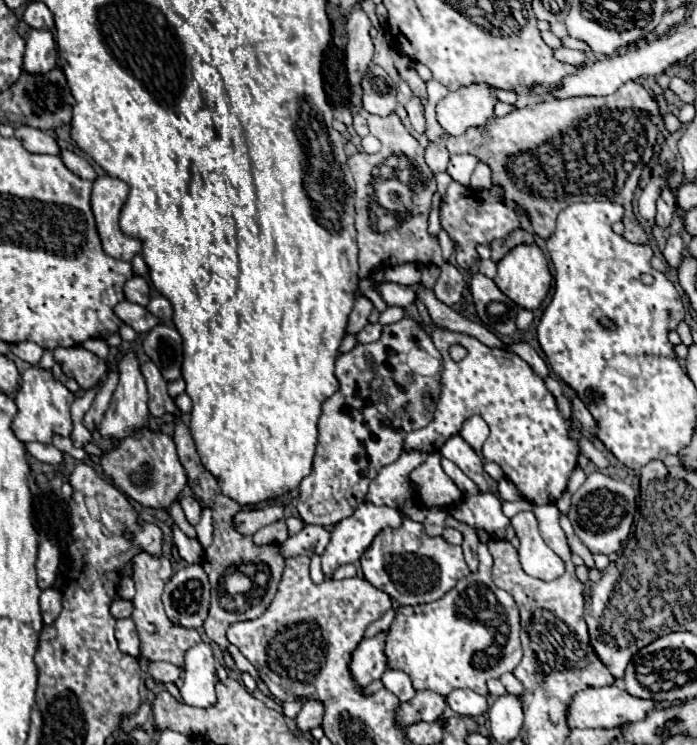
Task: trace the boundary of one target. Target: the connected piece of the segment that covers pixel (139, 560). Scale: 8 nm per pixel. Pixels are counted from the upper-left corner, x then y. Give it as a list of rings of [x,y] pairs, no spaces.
[[[138,554],[134,556],[134,582],[136,582],[136,596],[134,596],[134,612],[132,620],[136,624],[138,636],[140,636],[140,656],[146,662],[171,662],[184,667],[184,656],[188,648],[192,648],[200,634],[196,630],[188,630],[182,626],[176,626],[168,620],[164,606],[162,606],[162,590],[166,582],[172,578],[172,566],[164,556],[150,556],[150,554]]]

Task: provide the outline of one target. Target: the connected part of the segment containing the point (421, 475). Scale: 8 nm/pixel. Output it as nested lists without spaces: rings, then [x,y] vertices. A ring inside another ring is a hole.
[[[440,452],[430,454],[424,464],[414,468],[410,480],[416,486],[416,494],[420,496],[418,502],[426,508],[450,508],[454,506],[454,502],[460,502],[464,498],[452,478],[448,478],[442,470]]]

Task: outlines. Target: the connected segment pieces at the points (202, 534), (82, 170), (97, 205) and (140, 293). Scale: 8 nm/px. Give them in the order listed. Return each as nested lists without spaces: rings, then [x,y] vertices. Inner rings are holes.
[[[204,506],[202,520],[196,524],[198,542],[200,542],[204,548],[208,548],[210,542],[212,542],[212,530],[214,530],[214,524],[212,524],[212,508],[210,508],[210,506]]]
[[[62,150],[62,154],[60,154],[60,158],[62,158],[62,162],[66,164],[66,168],[70,168],[76,176],[80,176],[80,178],[86,178],[86,180],[94,180],[96,178],[96,172],[94,172],[94,168],[84,160],[84,158],[80,158],[80,156],[76,156],[74,152],[70,152],[70,150]]]
[[[96,178],[92,188],[92,212],[96,216],[96,226],[102,238],[104,252],[112,258],[130,262],[136,254],[142,252],[142,242],[138,238],[126,236],[118,224],[120,210],[128,198],[128,192],[128,184],[118,178]]]
[[[134,276],[126,282],[124,294],[126,294],[128,302],[134,302],[134,304],[140,304],[140,306],[148,306],[148,302],[150,302],[150,286],[140,276]]]

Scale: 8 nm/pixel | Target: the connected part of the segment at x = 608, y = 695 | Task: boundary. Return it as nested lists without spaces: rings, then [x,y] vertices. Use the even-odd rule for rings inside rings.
[[[602,686],[602,688],[586,688],[578,694],[574,694],[568,712],[566,712],[566,724],[570,728],[614,728],[624,722],[636,722],[642,720],[644,714],[652,708],[666,708],[678,702],[652,702],[630,696],[622,686]]]

